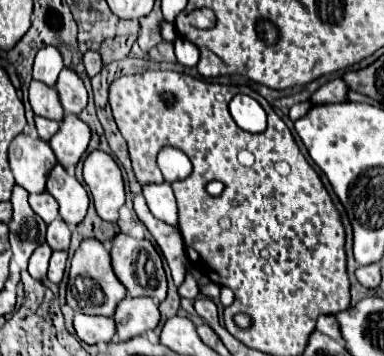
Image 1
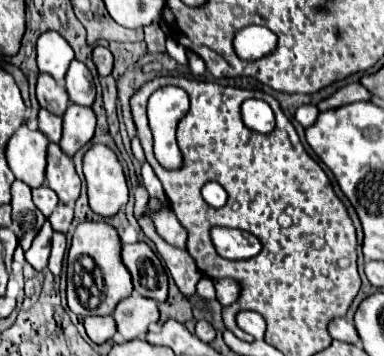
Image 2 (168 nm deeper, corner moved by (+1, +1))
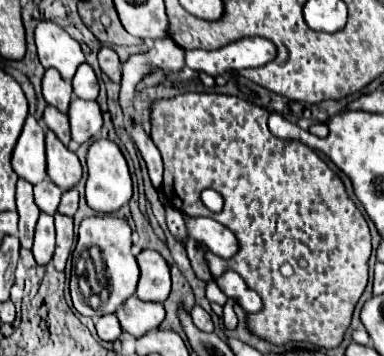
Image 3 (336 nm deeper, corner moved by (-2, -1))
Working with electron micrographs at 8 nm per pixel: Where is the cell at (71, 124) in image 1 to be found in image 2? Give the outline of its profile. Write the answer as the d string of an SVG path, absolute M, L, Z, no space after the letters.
M70 104L62 118L64 118L64 132L62 132L60 148L68 156L74 156L76 150L80 150L94 136L96 114L92 108Z

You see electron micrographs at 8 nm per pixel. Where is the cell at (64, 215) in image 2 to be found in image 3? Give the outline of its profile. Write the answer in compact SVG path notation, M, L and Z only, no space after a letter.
M77 188L73 190L67 190L61 198L61 204L59 204L59 212L61 214L67 214L67 216L73 216L77 212L77 202L79 202L79 194L77 194Z

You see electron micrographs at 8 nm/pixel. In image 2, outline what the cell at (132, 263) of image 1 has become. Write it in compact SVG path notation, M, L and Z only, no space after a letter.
M146 242L124 244L122 260L124 260L126 268L130 270L134 290L140 296L152 298L156 302L166 300L166 294L168 294L166 270L164 270L160 258L152 252L152 248Z

